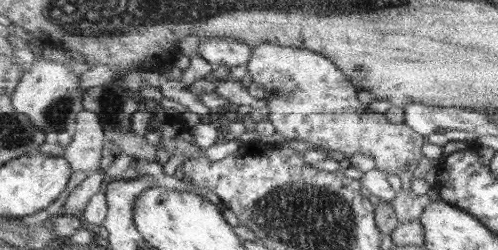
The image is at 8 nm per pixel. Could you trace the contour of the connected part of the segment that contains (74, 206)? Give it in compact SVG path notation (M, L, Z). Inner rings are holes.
M99 168L99 170L87 175L66 198L61 213L71 216L83 214L93 197L101 192L103 182L105 182L103 174L105 173Z

